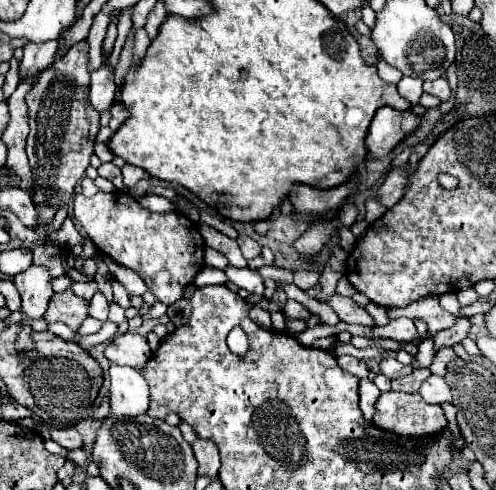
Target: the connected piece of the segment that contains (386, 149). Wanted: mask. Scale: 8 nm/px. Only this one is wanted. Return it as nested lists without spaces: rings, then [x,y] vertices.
[[[390,106],[380,108],[370,124],[366,146],[374,158],[388,156],[406,136],[410,136],[420,124],[420,116],[416,116],[412,110],[398,112]]]

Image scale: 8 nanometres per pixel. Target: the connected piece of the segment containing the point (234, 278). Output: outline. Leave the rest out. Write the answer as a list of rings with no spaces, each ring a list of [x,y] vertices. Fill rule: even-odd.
[[[228,266],[228,268],[226,268],[226,276],[228,276],[228,280],[230,280],[232,284],[236,284],[238,288],[248,290],[250,294],[258,294],[258,296],[264,294],[264,282],[262,282],[260,274],[254,272],[254,270]]]

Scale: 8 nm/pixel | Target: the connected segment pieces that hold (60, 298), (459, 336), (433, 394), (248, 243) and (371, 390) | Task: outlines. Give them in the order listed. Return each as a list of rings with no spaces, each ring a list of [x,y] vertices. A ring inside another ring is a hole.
[[[66,290],[50,298],[48,310],[44,312],[42,318],[46,322],[62,322],[72,330],[76,330],[86,316],[88,316],[88,302],[84,298],[74,296],[70,290]]]
[[[460,318],[452,328],[446,328],[446,330],[440,330],[436,336],[434,336],[434,352],[438,352],[440,348],[444,348],[444,346],[454,346],[454,344],[460,344],[464,338],[466,338],[466,334],[468,334],[468,330],[470,330],[470,322],[468,322],[468,318]]]
[[[440,376],[426,378],[424,384],[422,384],[422,388],[420,388],[420,394],[430,404],[446,404],[446,402],[452,402],[450,388],[444,382],[444,378],[440,378]]]
[[[238,236],[236,242],[238,242],[238,246],[240,246],[246,260],[252,260],[262,252],[262,246],[258,242],[254,242],[252,238],[248,238],[248,236]]]
[[[360,380],[360,410],[368,422],[372,422],[374,416],[374,404],[380,396],[380,390],[372,380]]]

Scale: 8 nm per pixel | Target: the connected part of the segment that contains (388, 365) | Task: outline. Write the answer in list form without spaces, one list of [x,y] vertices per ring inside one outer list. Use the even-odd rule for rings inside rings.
[[[384,358],[382,364],[380,364],[380,372],[382,372],[386,378],[390,378],[390,380],[394,380],[394,378],[402,378],[402,376],[410,374],[412,370],[414,370],[412,366],[404,366],[404,364],[400,364],[396,358]]]

